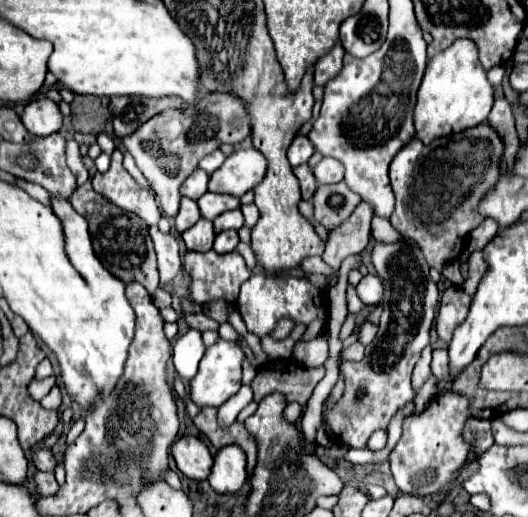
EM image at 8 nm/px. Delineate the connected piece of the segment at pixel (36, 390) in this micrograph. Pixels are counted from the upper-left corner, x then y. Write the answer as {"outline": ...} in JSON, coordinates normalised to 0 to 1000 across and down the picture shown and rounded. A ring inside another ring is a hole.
{"outline":[[[98,725],[98,729],[87,729],[87,733],[80,733],[80,737],[72,737],[72,733],[64,733],[61,741],[53,745],[53,758],[57,766],[68,774],[76,776],[85,764],[91,762],[95,752],[106,743],[106,729]]]}

